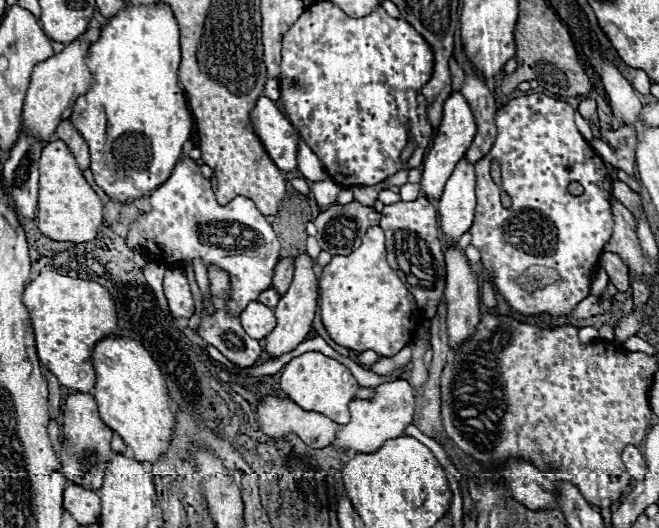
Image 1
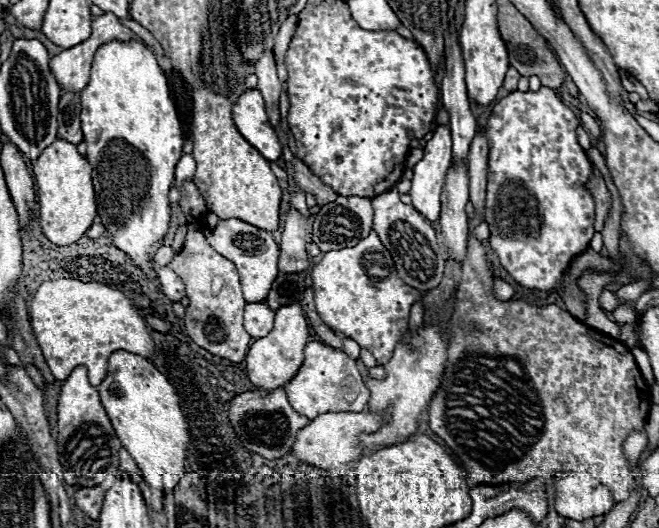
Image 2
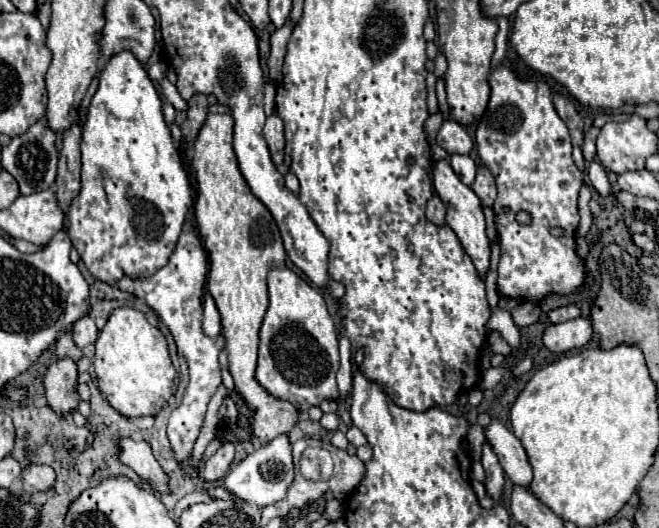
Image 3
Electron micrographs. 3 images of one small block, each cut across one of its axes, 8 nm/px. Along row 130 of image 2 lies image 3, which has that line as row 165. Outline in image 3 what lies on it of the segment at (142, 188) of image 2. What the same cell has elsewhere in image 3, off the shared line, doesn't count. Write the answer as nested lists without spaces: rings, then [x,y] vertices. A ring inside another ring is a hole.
[[[122,50],[122,52],[114,54],[114,56],[110,56],[106,66],[102,68],[102,72],[98,76],[98,90],[92,96],[92,102],[90,102],[88,112],[86,112],[86,122],[84,122],[84,128],[82,128],[82,146],[80,148],[82,148],[82,190],[70,204],[70,230],[68,230],[68,236],[70,236],[72,244],[78,248],[80,258],[84,260],[86,268],[92,272],[92,276],[96,280],[102,280],[102,282],[108,282],[108,284],[114,286],[122,276],[132,276],[132,278],[148,278],[148,276],[152,276],[154,272],[158,272],[158,268],[168,264],[168,258],[170,258],[170,254],[176,248],[176,240],[178,240],[178,236],[182,232],[182,222],[186,220],[188,206],[192,206],[192,190],[188,194],[190,182],[188,182],[186,170],[182,168],[182,158],[180,158],[178,150],[174,148],[170,130],[168,130],[168,126],[164,122],[162,100],[158,96],[158,90],[154,88],[152,80],[148,78],[148,72],[146,72],[144,64],[138,62],[138,58],[130,50]]]

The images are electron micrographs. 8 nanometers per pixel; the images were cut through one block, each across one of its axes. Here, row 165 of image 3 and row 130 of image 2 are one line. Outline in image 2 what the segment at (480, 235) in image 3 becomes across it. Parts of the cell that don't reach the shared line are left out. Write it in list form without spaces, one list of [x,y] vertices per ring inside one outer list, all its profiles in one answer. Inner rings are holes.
[[[438,126],[432,140],[424,148],[424,158],[414,166],[412,178],[412,206],[430,222],[440,216],[440,192],[444,186],[446,170],[452,164],[450,128]]]

